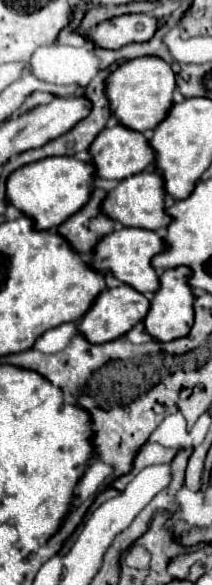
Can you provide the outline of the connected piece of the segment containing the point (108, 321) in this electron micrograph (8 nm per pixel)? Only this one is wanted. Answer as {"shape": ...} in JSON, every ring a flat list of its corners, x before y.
{"shape":[[121,285,121,287,113,287,103,291,97,301,93,303,93,307,85,313,85,317,79,321,79,331,91,341,91,343,107,343,113,339,123,337,129,329,133,329,137,323,141,323,145,319,145,313,149,311,149,299,135,291,129,285]]}

